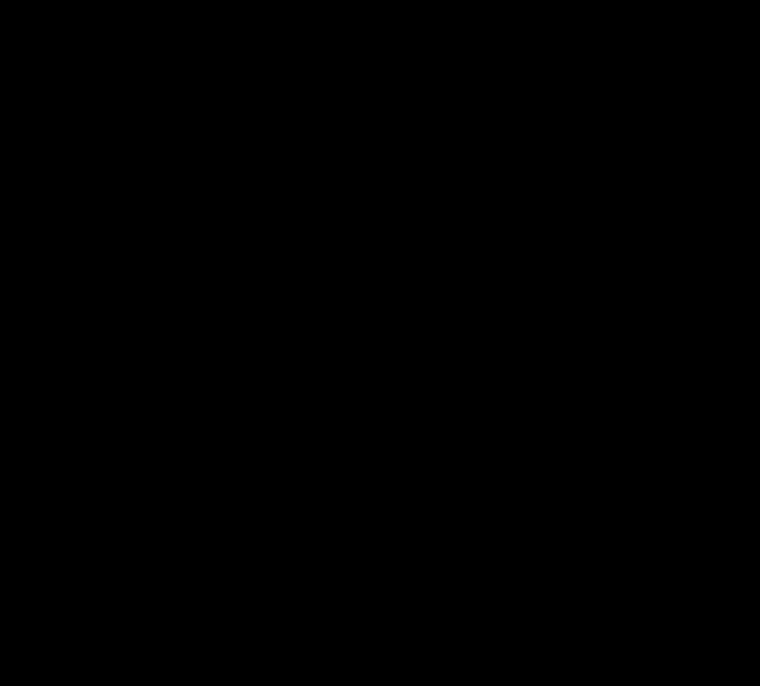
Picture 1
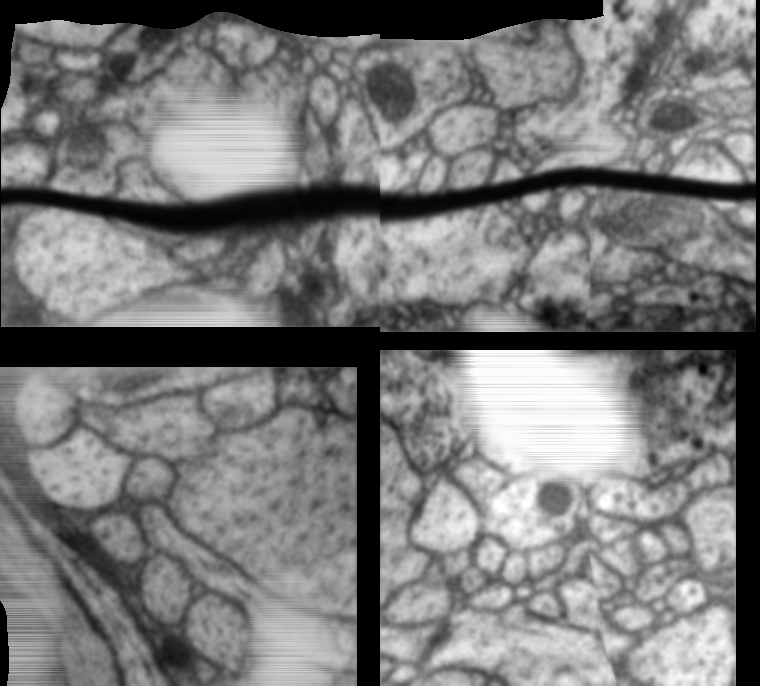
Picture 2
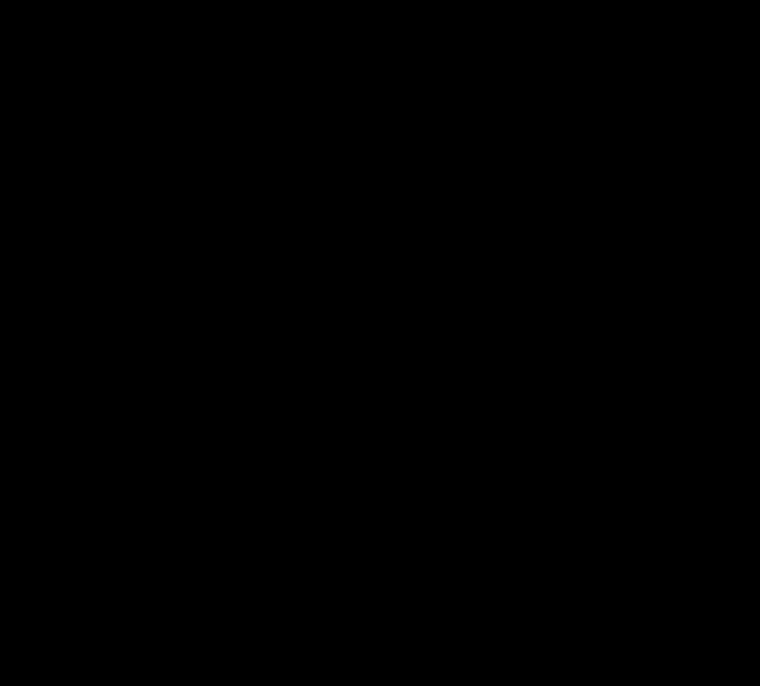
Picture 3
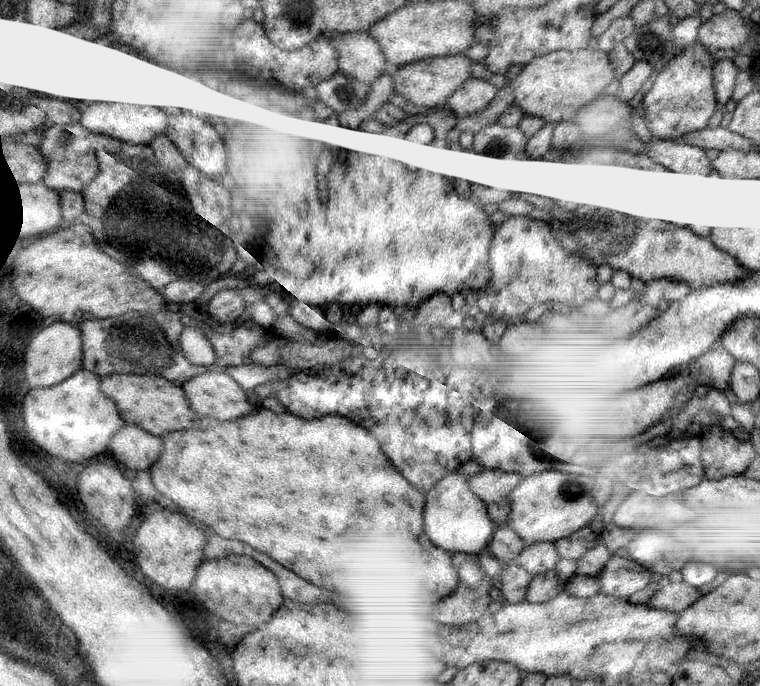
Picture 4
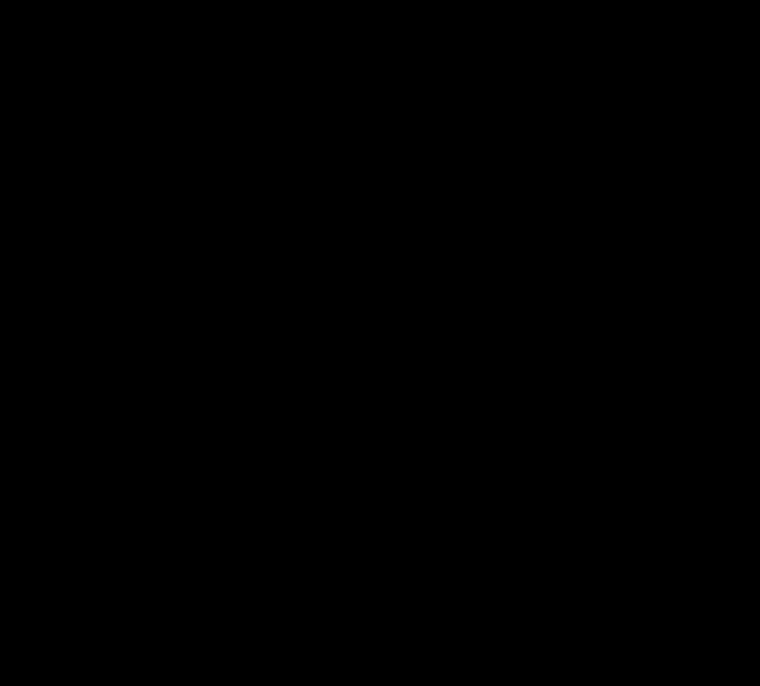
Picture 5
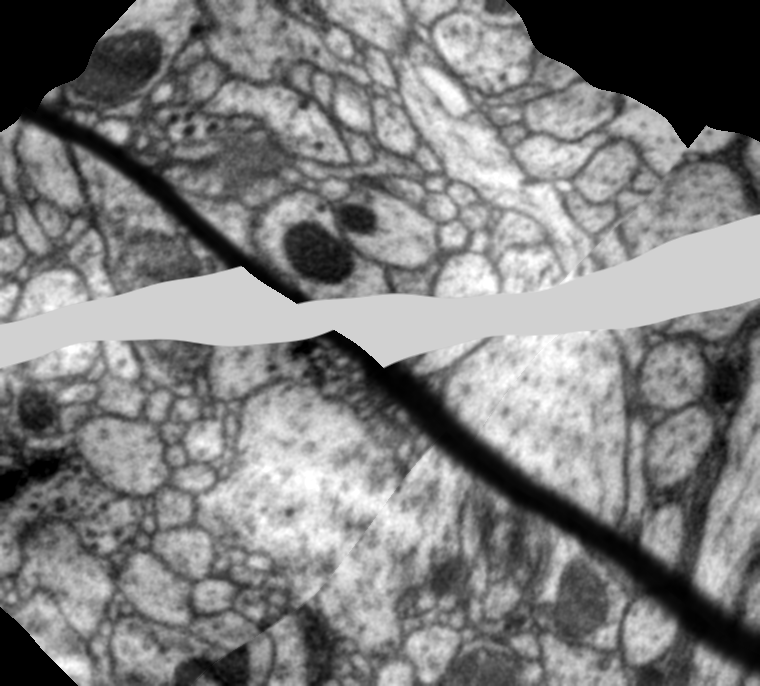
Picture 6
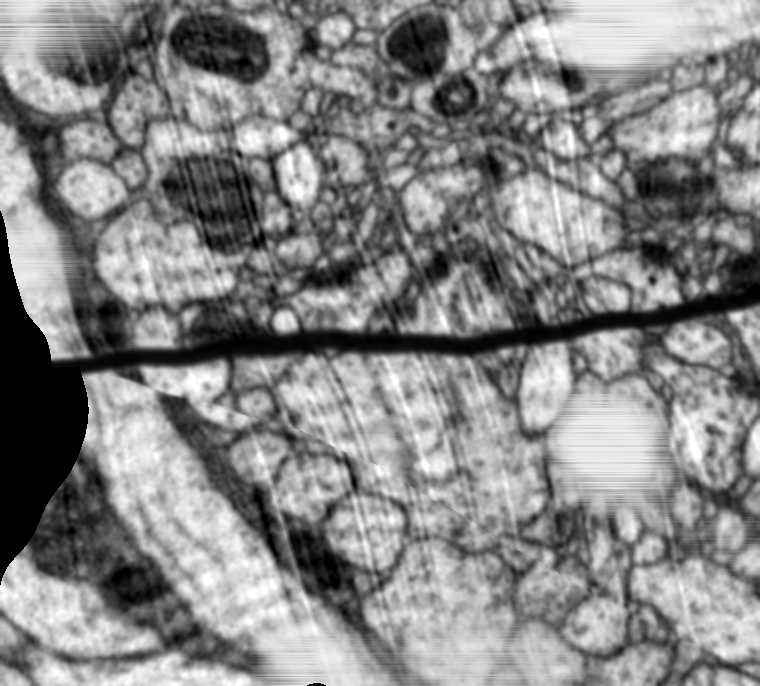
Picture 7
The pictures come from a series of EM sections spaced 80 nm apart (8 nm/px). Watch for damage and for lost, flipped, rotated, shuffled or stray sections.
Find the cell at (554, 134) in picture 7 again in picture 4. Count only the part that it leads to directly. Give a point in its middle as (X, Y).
(470, 98)

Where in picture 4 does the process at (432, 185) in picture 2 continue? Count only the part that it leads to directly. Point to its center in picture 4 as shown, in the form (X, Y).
(363, 61)

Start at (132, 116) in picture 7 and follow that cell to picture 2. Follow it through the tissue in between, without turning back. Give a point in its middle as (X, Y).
(86, 169)

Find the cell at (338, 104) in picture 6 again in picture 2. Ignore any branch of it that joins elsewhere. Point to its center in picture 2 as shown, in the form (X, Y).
(620, 558)

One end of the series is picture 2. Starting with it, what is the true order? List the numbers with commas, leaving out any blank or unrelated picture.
2, 6, 4, 7

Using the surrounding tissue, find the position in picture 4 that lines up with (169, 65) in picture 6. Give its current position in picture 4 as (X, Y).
(755, 453)

